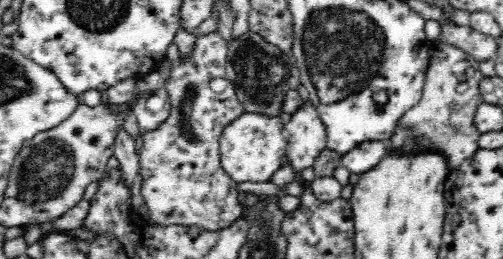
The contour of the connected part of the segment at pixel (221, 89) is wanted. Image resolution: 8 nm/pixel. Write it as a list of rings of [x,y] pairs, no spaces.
[[[217,31],[197,35],[190,52],[172,65],[164,83],[171,104],[170,114],[157,129],[143,133],[139,151],[141,194],[151,221],[158,225],[195,225],[218,231],[244,218],[245,206],[239,201],[239,185],[226,175],[220,164],[219,141],[223,128],[248,110],[236,96],[236,86],[226,83],[227,56],[227,40]]]

